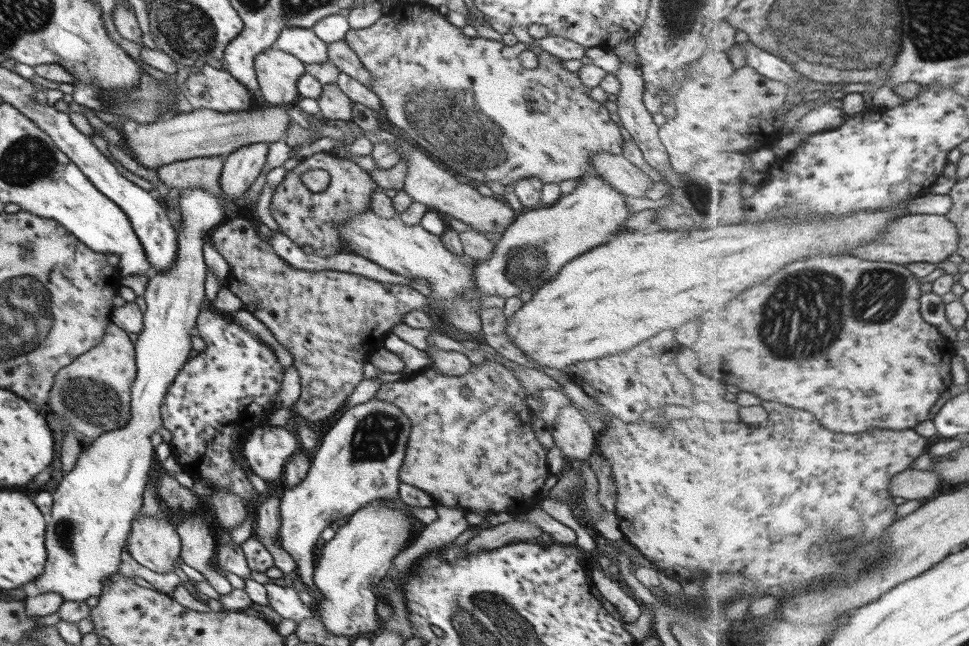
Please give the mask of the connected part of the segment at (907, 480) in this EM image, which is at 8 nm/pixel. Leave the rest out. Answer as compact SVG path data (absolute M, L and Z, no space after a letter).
M910 468L896 476L892 484L892 492L900 498L924 500L936 496L943 483L936 471Z

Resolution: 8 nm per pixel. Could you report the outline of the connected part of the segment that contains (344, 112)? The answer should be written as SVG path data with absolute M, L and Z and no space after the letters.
M336 83L323 84L317 102L321 110L319 116L322 119L349 121L352 118L353 102Z

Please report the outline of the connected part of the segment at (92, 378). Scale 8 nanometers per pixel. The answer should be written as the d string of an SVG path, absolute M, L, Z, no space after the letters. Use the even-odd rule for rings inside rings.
M114 323L105 330L100 344L75 358L57 372L50 391L50 406L64 416L84 440L122 428L131 419L131 386L136 380L135 344L128 333Z

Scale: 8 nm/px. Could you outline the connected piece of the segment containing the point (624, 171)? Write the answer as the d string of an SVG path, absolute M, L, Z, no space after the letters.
M597 150L591 156L589 163L592 171L602 177L606 184L610 184L612 188L625 196L646 198L646 193L652 189L655 183L624 154Z

